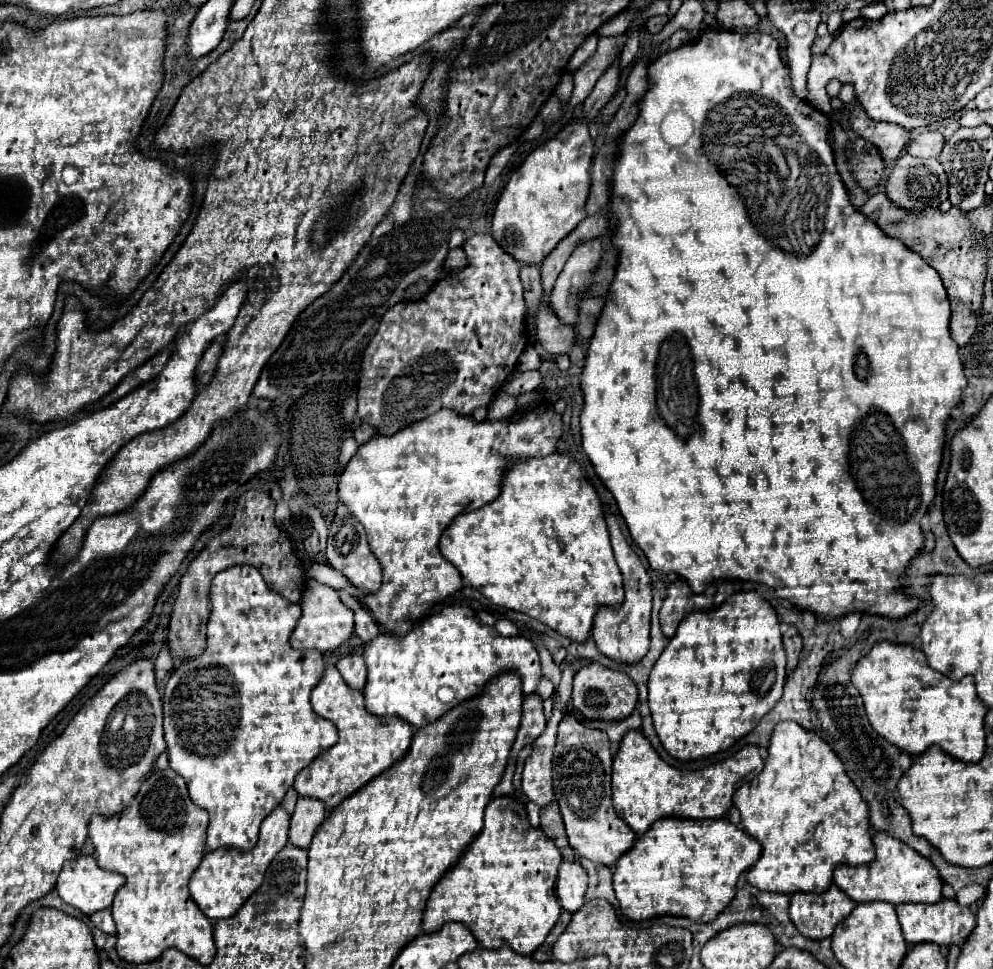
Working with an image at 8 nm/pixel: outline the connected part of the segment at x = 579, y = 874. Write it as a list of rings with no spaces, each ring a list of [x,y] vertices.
[[[562,861],[556,881],[556,895],[562,909],[576,913],[584,905],[584,895],[588,889],[588,875],[578,861]]]

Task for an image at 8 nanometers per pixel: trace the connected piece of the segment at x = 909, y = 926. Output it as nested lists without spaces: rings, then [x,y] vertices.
[[[942,899],[934,905],[920,905],[920,903],[898,905],[896,913],[908,945],[918,945],[918,943],[936,943],[944,947],[962,945],[976,927],[976,917],[970,911],[970,907],[964,907],[958,901],[950,901],[950,899]]]

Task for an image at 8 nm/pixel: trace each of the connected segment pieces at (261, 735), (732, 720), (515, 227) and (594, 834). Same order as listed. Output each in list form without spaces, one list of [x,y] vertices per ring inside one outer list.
[[[236,565],[220,571],[212,579],[210,595],[212,615],[204,655],[182,663],[166,681],[162,697],[164,733],[170,767],[184,777],[190,799],[210,815],[206,831],[208,849],[238,847],[250,851],[258,841],[264,817],[282,803],[286,791],[294,785],[294,777],[316,755],[336,745],[338,729],[310,707],[310,693],[324,675],[322,653],[302,653],[290,647],[290,633],[300,619],[300,605],[272,591],[252,565]]]
[[[754,591],[736,593],[732,603],[706,613],[690,613],[668,647],[656,661],[648,681],[648,703],[652,723],[664,749],[680,759],[692,761],[726,751],[738,739],[748,735],[760,719],[780,701],[786,677],[786,655],[782,647],[780,621],[772,605]]]
[[[578,119],[576,123],[566,125],[554,139],[534,149],[520,165],[520,169],[510,177],[494,209],[492,237],[516,261],[524,265],[540,265],[544,257],[554,249],[554,245],[558,245],[564,239],[564,235],[572,233],[576,223],[580,223],[586,217],[586,199],[590,195],[590,185],[592,185],[590,181],[592,155],[594,155],[594,141],[590,137],[588,119]]]
[[[564,715],[558,725],[558,743],[554,749],[552,777],[554,797],[566,823],[568,843],[580,857],[612,867],[636,841],[636,833],[616,815],[612,807],[612,751],[604,731],[588,729],[574,715]]]

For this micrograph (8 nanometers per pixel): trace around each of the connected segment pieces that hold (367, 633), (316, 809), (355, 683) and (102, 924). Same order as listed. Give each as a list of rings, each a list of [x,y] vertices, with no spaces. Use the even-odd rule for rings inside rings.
[[[340,590],[340,597],[342,597],[342,601],[354,611],[354,615],[356,615],[356,635],[362,639],[362,643],[370,643],[378,633],[380,633],[380,627],[378,627],[378,623],[372,619],[372,615],[360,605],[360,601],[358,599],[354,599],[352,595],[348,595],[346,591]]]
[[[300,797],[296,803],[296,811],[290,819],[290,845],[308,849],[316,829],[326,819],[326,809],[320,801],[310,797]]]
[[[346,655],[346,657],[340,657],[338,661],[338,671],[340,675],[344,677],[344,681],[352,687],[352,689],[364,689],[364,681],[366,681],[366,665],[364,665],[364,657],[362,655]]]
[[[110,909],[96,911],[94,915],[90,915],[90,919],[92,919],[92,923],[94,923],[98,929],[102,929],[104,933],[110,933],[110,935],[116,933],[116,927],[114,927],[114,921],[112,921],[112,913],[110,913]]]

